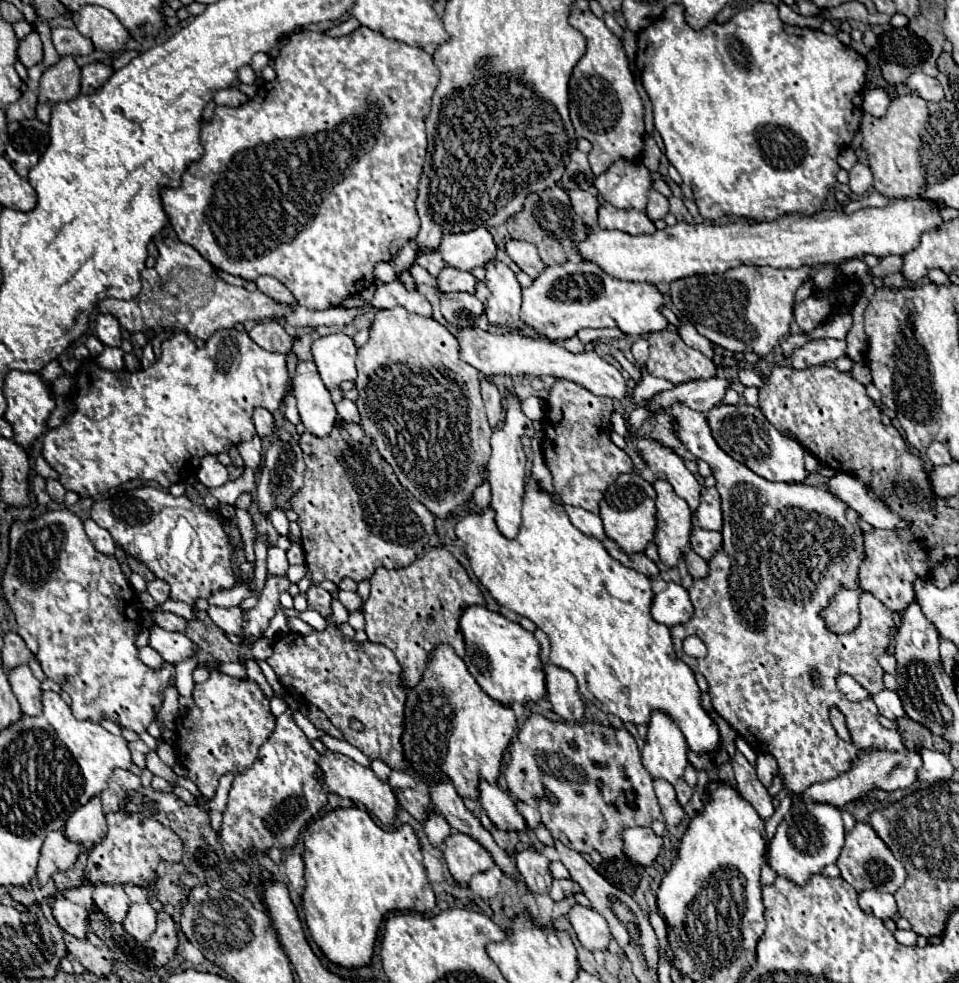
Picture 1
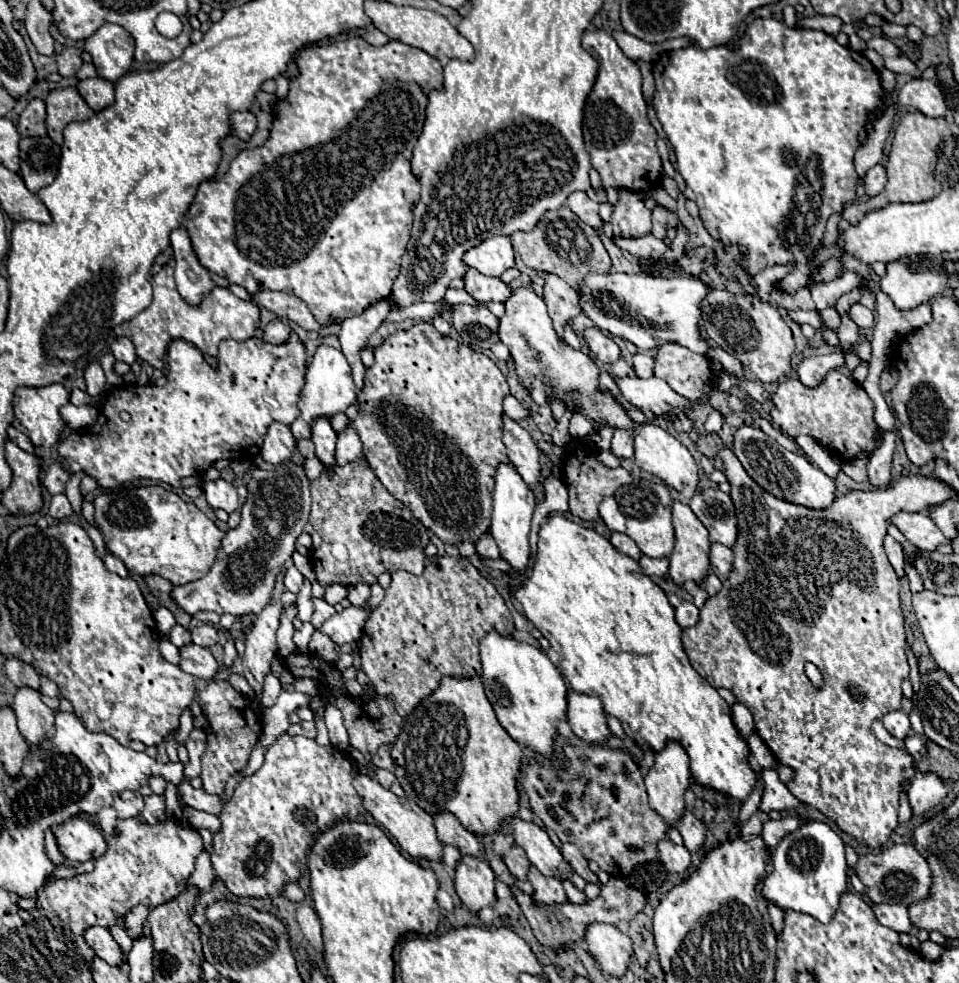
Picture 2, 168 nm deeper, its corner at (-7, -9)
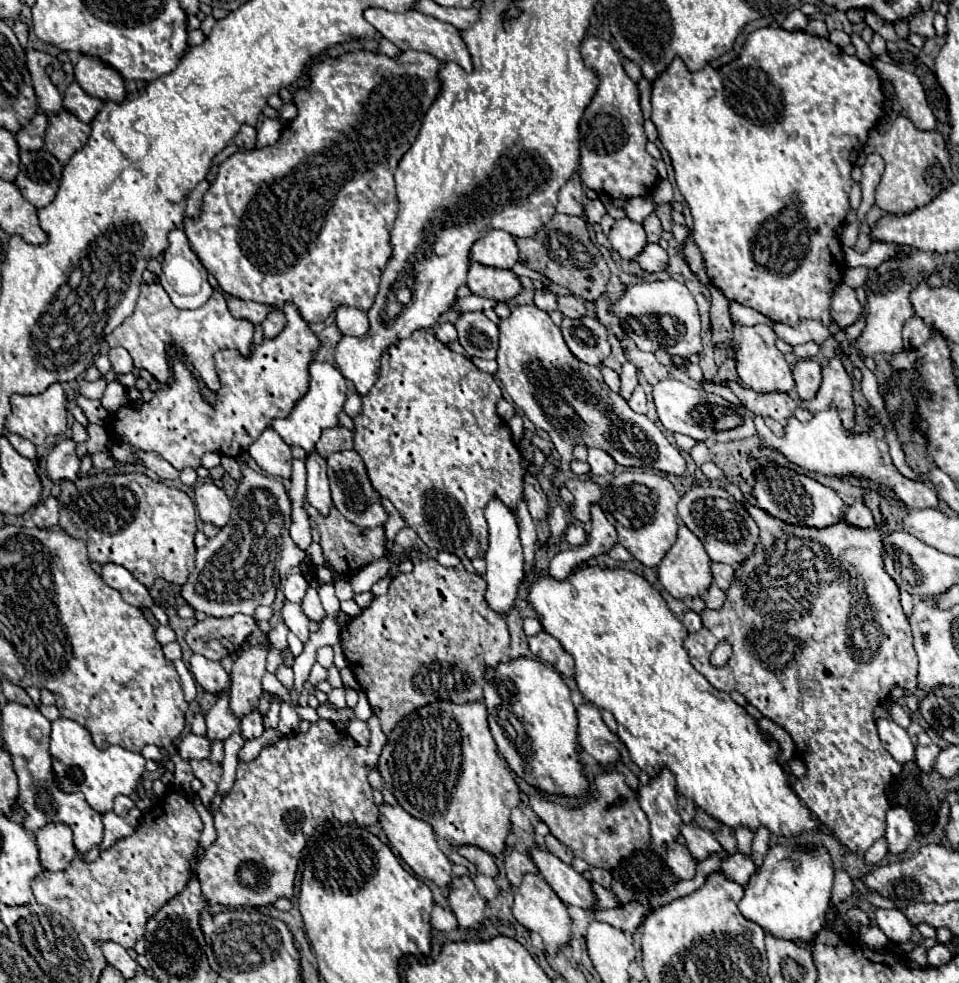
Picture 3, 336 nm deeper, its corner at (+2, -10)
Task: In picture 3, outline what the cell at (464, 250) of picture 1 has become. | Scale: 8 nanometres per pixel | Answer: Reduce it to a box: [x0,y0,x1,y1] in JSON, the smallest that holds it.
[470,229,518,269]

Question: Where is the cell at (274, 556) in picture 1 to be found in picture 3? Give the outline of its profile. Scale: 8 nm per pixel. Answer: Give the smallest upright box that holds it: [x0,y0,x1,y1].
[284,573,308,603]

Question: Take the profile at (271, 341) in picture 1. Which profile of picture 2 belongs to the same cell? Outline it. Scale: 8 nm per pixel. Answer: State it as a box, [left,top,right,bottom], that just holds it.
[263,320,291,346]

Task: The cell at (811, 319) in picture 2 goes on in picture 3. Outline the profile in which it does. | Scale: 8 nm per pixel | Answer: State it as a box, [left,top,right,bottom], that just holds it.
[728,303,774,325]

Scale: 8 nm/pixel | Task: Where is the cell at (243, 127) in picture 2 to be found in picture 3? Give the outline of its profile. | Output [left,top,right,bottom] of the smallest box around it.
[234,125,256,149]

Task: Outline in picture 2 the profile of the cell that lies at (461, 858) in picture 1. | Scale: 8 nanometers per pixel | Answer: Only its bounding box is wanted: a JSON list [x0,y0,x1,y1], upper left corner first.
[455,856,497,912]

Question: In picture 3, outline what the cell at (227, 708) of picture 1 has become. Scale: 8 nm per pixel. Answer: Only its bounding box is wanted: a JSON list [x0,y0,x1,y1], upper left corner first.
[190,759,222,809]

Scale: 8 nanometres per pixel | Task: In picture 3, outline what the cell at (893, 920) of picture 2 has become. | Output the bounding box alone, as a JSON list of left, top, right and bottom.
[876,909,914,943]

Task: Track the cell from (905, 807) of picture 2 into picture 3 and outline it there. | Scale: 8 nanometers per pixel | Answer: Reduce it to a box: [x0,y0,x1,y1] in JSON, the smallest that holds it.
[864,839,888,865]

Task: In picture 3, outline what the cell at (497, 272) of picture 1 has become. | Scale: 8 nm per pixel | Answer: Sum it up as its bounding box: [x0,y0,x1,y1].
[496,305,686,475]

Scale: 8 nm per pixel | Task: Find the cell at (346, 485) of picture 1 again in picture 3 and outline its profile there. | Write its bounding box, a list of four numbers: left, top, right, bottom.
[306,503,386,577]

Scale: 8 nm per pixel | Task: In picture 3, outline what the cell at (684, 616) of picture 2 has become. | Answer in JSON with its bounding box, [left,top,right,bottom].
[682,611,702,633]

